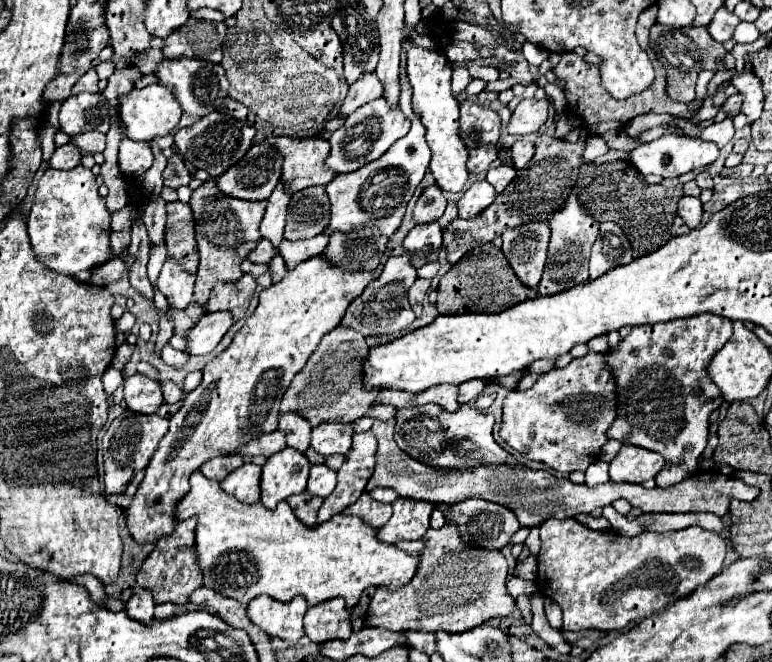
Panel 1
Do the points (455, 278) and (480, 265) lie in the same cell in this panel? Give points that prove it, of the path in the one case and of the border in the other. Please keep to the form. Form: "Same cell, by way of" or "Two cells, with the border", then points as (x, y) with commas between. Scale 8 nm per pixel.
Same cell, by way of (466, 269)

